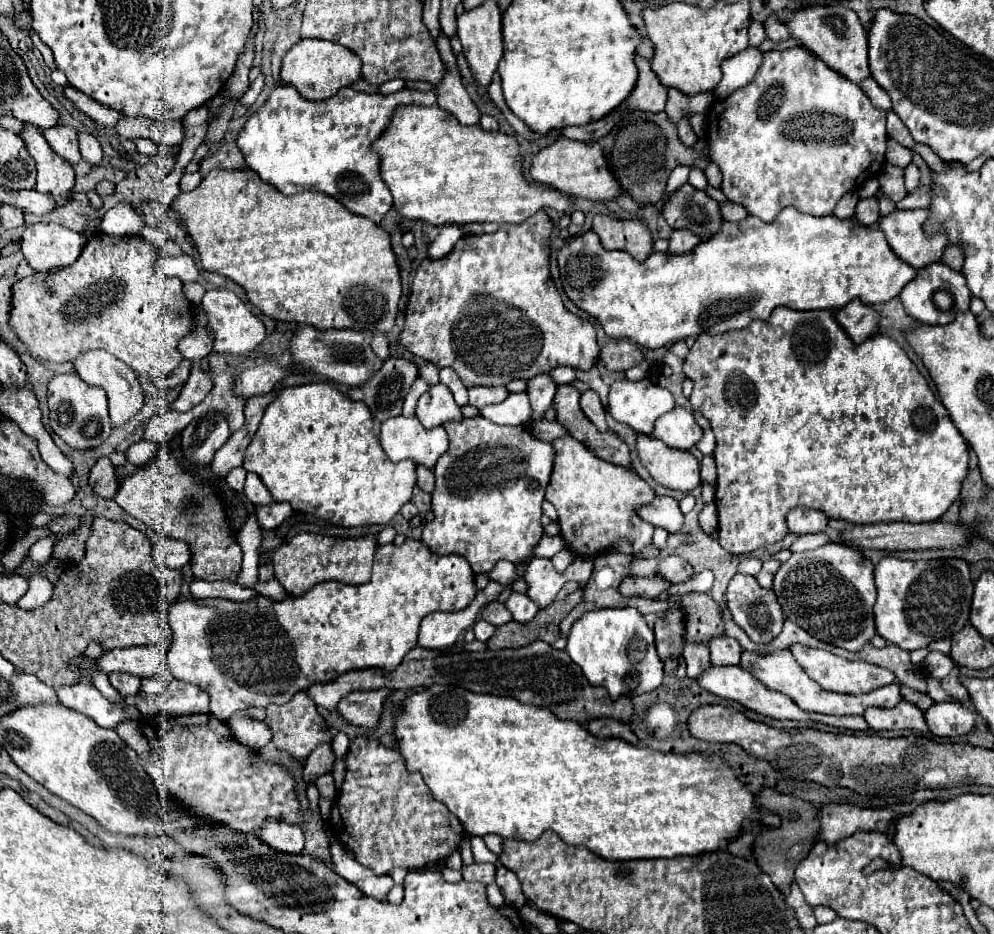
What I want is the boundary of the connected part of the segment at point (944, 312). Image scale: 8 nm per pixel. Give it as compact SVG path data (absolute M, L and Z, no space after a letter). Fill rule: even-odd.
M929 264L925 268L917 270L917 278L911 280L903 292L899 294L905 312L923 324L949 324L955 316L955 312L965 312L969 310L969 300L971 300L971 292L967 290L967 280L963 280L961 272L951 270L945 264ZM941 296L947 296L947 302L937 300Z

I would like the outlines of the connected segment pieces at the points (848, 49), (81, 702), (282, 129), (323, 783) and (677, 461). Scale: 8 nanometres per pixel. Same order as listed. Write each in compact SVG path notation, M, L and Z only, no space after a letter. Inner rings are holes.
M811 6L811 8L803 8L803 10L795 12L793 18L791 18L789 22L785 22L785 24L787 24L787 28L791 30L791 36L793 36L793 38L801 40L807 50L811 50L811 52L813 52L817 58L821 58L829 68L841 72L841 74L843 74L845 78L849 78L851 82L859 84L861 80L865 80L865 78L871 76L871 74L869 74L869 60L867 60L867 48L869 48L869 46L867 46L867 30L861 26L859 16L857 16L853 10L849 10L849 8L845 8L845 6Z
M79 682L73 686L59 686L57 698L63 706L89 716L91 720L95 720L95 724L103 728L117 728L121 722L129 718L125 702L111 702L93 684L87 682Z
M279 84L271 92L267 102L247 120L245 128L241 130L237 138L237 146L241 148L247 166L255 170L263 182L271 184L279 192L297 194L305 190L317 190L317 192L333 196L349 212L365 216L373 220L375 224L381 224L383 216L393 206L393 198L379 172L381 158L371 150L371 144L389 126L391 116L397 106L409 106L409 104L431 106L435 102L437 102L435 92L419 92L419 90L409 90L409 88L403 88L391 96L365 94L365 92L355 92L353 88L341 88L337 94L333 94L327 100L309 102L301 98L293 86Z
M331 770L329 772L325 772L325 774L321 774L317 780L315 780L315 784L317 784L317 788L319 788L319 794L323 796L323 798L335 798L335 784L333 784L333 774L331 774Z
M643 434L637 438L637 450L643 456L643 466L661 486L691 492L701 484L699 462L691 452L669 448L661 440Z

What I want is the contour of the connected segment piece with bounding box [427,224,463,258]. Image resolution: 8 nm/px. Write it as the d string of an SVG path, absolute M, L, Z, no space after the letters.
M447 224L441 228L439 236L429 244L427 256L429 258L441 258L443 254L449 254L455 246L455 242L463 236L463 228L457 224Z

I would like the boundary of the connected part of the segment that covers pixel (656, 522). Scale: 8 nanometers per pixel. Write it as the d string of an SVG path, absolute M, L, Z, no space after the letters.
M659 496L653 498L647 506L635 510L645 522L653 524L655 528L665 528L667 532L679 532L683 526L683 514L675 498Z

